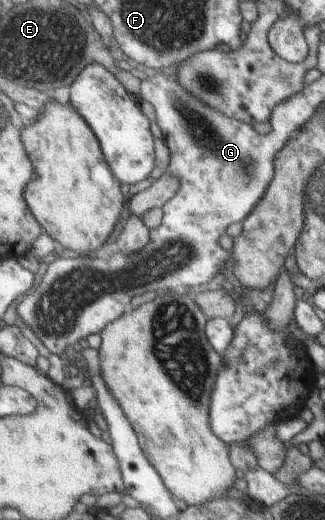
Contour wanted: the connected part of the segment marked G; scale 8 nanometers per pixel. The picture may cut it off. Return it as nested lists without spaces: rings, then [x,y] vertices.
[[[160,73],[148,77],[141,82],[139,97],[154,107],[155,122],[169,149],[169,164],[165,171],[173,173],[180,185],[177,192],[162,206],[160,224],[150,230],[150,244],[142,251],[126,255],[108,248],[99,256],[69,254],[58,257],[46,268],[34,292],[29,292],[16,303],[16,313],[30,326],[30,330],[35,332],[49,352],[62,358],[67,348],[84,345],[87,336],[97,332],[101,334],[113,321],[131,310],[133,295],[155,290],[203,289],[203,282],[217,280],[219,264],[227,262],[227,252],[219,250],[217,246],[221,228],[231,222],[243,220],[253,210],[273,178],[273,160],[285,146],[286,137],[273,132],[257,134],[246,122],[223,116],[209,105],[198,101],[182,88],[175,75]]]

